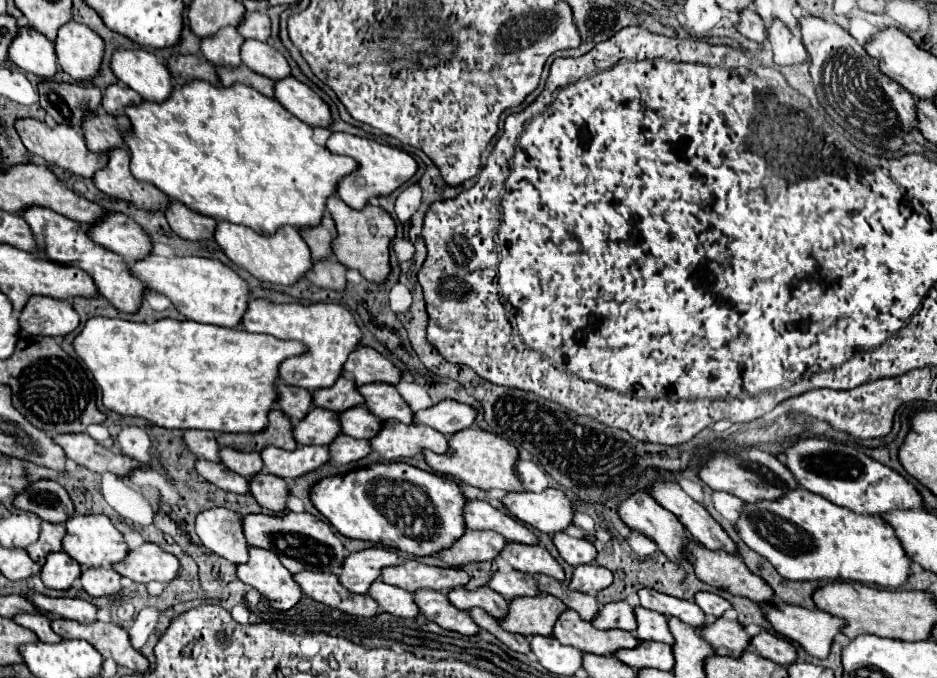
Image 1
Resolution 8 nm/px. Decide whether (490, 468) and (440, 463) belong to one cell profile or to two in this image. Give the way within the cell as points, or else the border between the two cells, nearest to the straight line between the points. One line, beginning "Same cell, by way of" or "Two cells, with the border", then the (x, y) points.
Same cell, by way of (465, 462)

